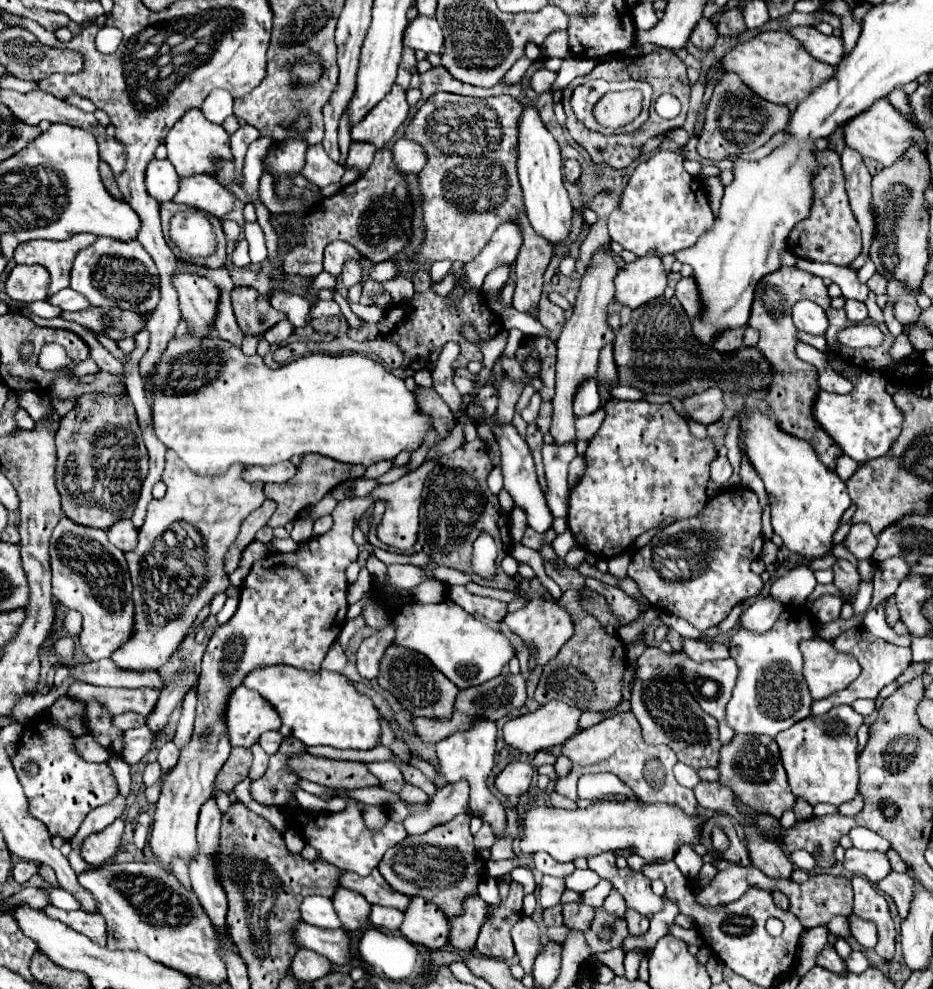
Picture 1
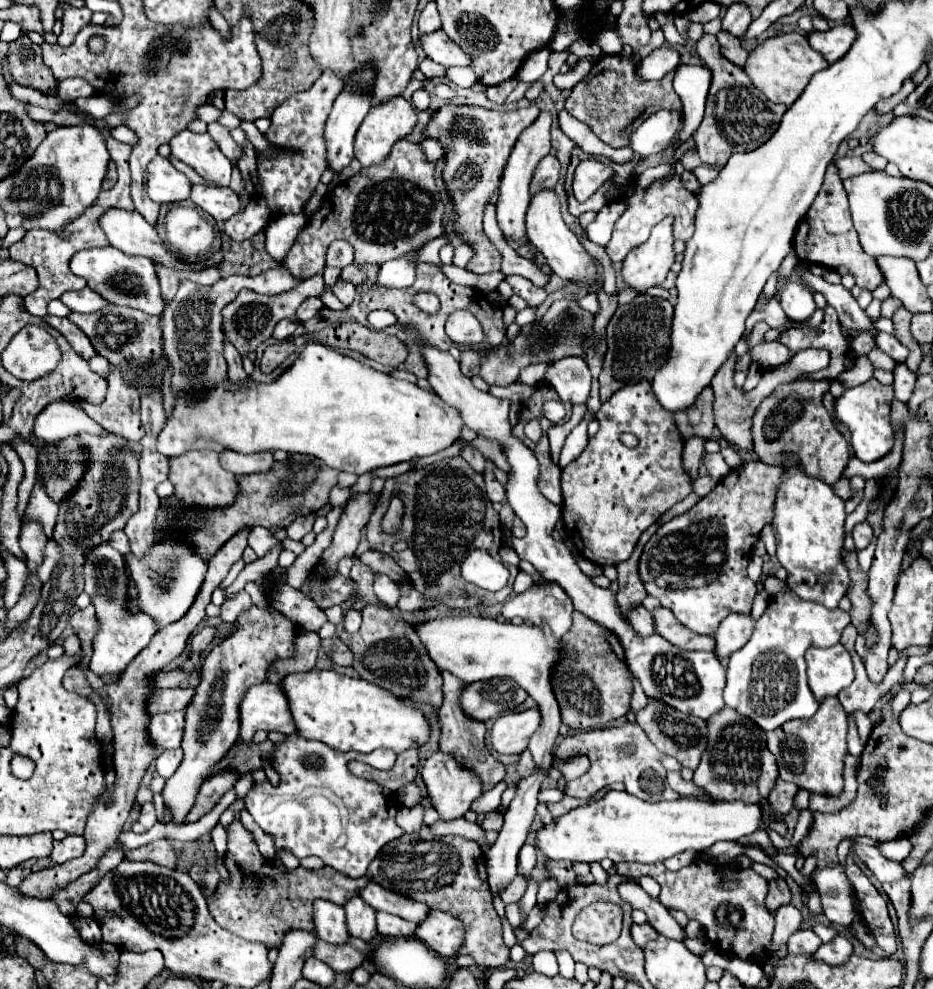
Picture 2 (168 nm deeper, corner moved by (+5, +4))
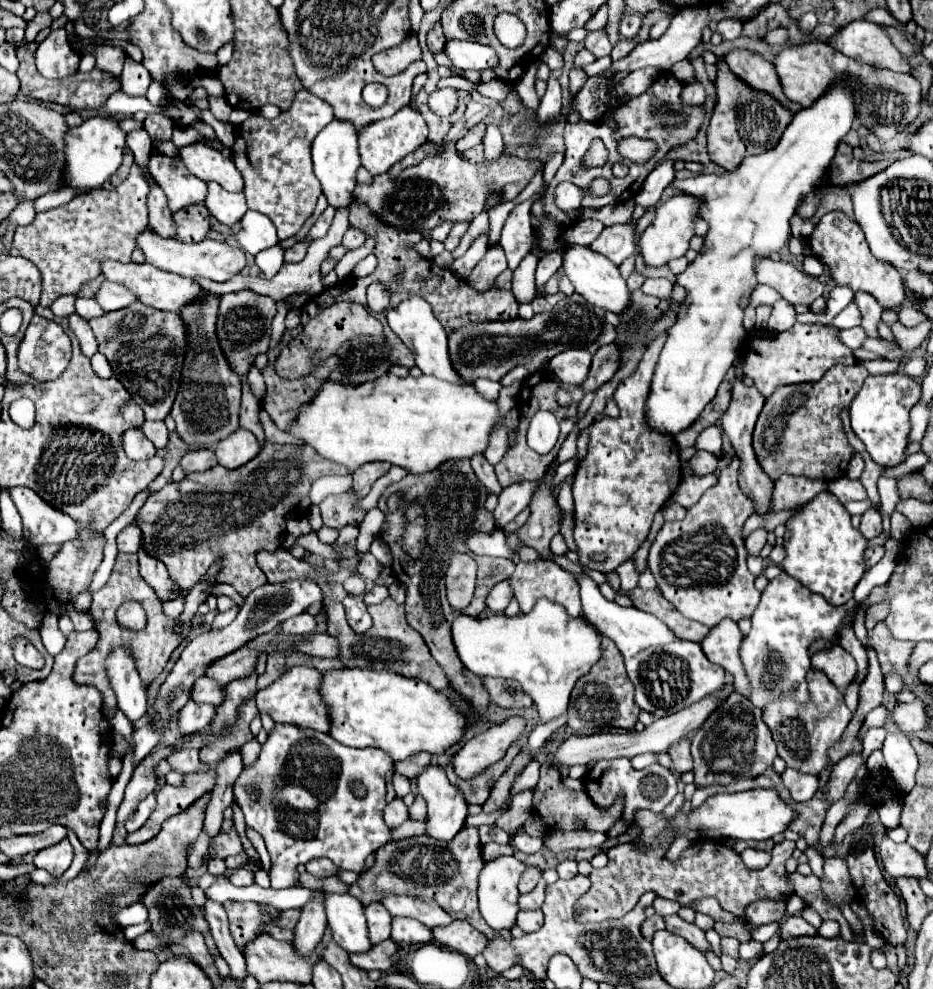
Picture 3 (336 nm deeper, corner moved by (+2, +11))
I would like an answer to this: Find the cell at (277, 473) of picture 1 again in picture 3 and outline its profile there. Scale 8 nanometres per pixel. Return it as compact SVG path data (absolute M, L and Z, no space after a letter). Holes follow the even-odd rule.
M246 430L234 432L234 436L228 436L226 440L220 440L214 454L218 458L218 464L224 468L240 468L248 460L252 460L260 452L260 444L254 440L254 436Z

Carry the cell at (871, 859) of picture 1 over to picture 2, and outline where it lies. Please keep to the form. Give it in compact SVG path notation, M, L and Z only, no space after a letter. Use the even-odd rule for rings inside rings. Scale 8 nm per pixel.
M855 843L851 847L853 855L859 857L861 863L867 865L867 869L877 877L877 881L885 883L885 881L895 881L895 879L901 879L905 875L901 863L895 863L895 861L889 861L887 857L883 857L875 847L871 845L861 845L861 843Z

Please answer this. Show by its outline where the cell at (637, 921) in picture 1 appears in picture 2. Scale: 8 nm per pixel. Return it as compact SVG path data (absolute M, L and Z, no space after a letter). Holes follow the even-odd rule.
M643 923L643 925L631 925L631 937L633 941L643 949L651 939L657 939L659 933L649 925L649 923Z

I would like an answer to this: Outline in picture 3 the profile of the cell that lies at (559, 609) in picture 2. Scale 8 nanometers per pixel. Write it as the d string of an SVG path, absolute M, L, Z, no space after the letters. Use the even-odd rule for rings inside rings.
M536 560L536 562L528 562L528 564L518 562L516 570L508 576L508 584L512 586L512 592L518 598L522 612L530 612L538 598L548 598L556 604L562 604L570 612L570 616L580 616L580 612L582 612L578 580L574 576L570 576L570 572L564 572L556 562L550 562L550 560Z

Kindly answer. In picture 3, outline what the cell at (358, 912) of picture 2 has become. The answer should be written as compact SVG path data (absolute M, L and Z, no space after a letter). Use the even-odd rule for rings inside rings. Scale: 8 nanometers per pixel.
M370 904L364 908L366 918L368 918L368 928L370 928L370 940L372 944L380 944L390 938L390 928L392 928L392 916L382 904Z

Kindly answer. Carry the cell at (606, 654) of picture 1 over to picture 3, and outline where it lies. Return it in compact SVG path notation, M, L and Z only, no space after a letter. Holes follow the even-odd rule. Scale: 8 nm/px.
M602 638L602 660L578 680L568 706L568 726L576 734L594 734L610 728L634 730L640 708L634 704L634 686L630 684L620 650L610 638Z

